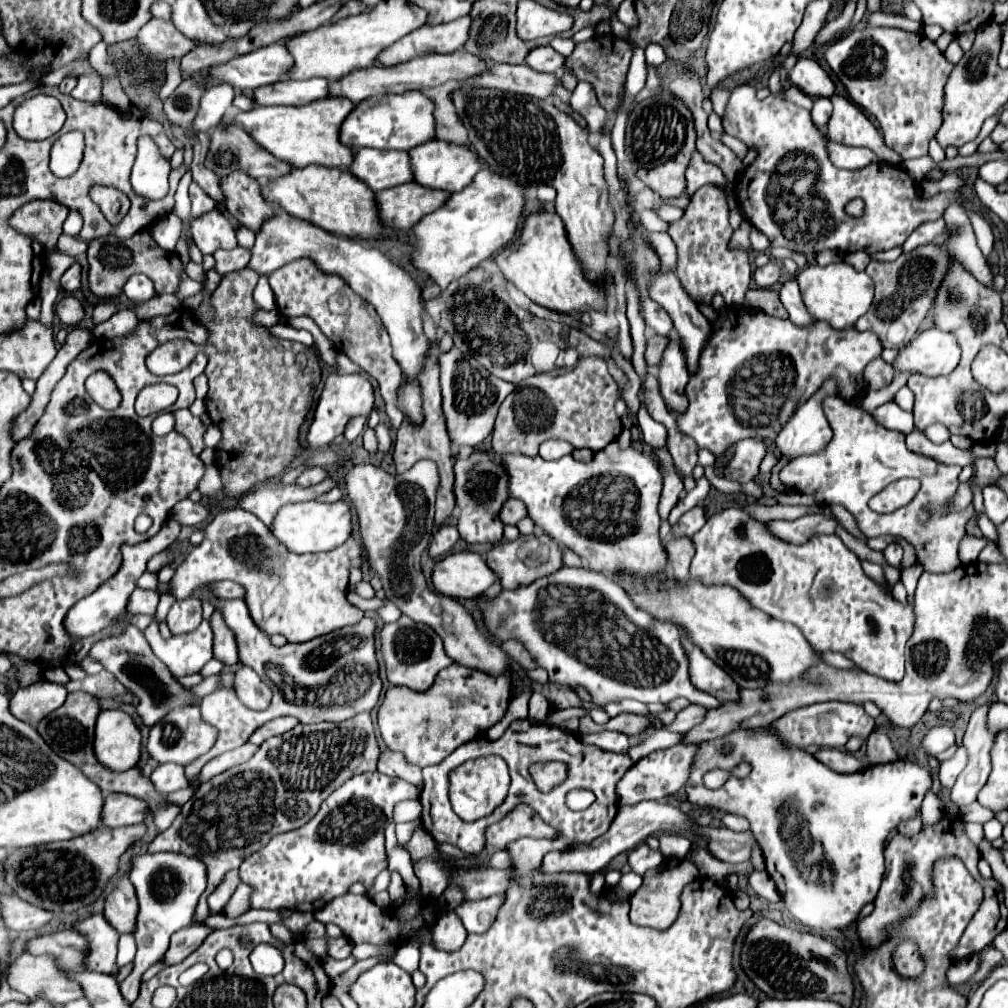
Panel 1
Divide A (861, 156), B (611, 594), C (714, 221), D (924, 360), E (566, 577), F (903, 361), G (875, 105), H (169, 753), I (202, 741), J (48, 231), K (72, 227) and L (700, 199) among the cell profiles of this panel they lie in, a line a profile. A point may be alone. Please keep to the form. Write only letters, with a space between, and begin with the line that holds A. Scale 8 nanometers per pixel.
A
B E
C L
D F
G
H I
J
K

